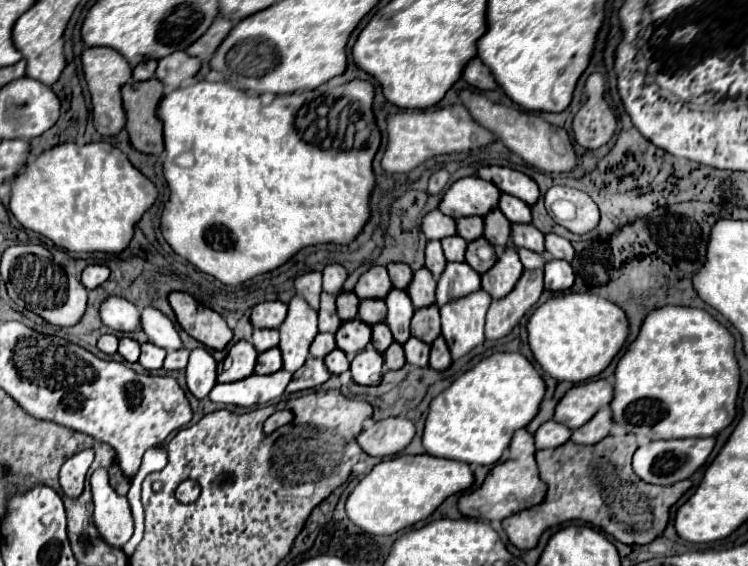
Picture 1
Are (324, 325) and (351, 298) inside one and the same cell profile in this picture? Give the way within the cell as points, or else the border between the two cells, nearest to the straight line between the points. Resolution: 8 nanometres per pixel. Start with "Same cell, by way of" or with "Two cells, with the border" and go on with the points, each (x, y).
Two cells, with the border (338, 294), (336, 300), (336, 308), (337, 313), (339, 314), (339, 317), (341, 318), (342, 322)

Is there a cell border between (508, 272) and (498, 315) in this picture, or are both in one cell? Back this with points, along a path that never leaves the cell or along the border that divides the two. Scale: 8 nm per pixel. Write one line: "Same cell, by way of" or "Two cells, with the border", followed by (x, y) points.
Two cells, with the border (492, 300), (508, 295), (521, 278), (524, 270)

